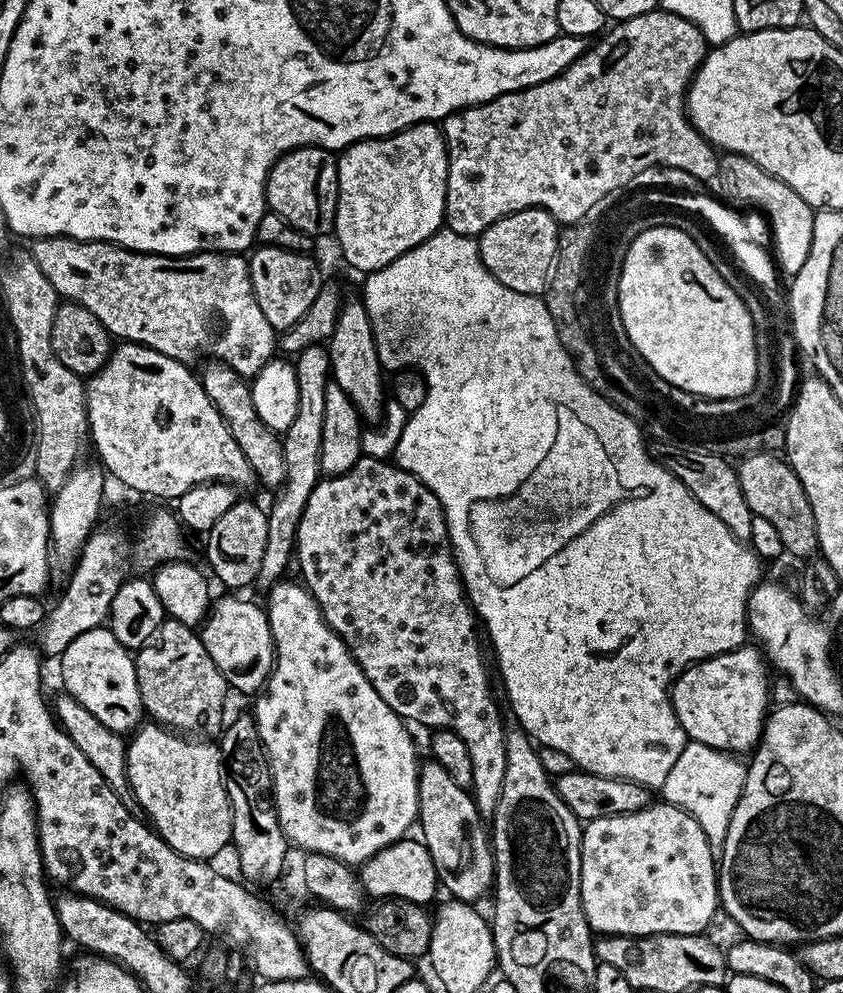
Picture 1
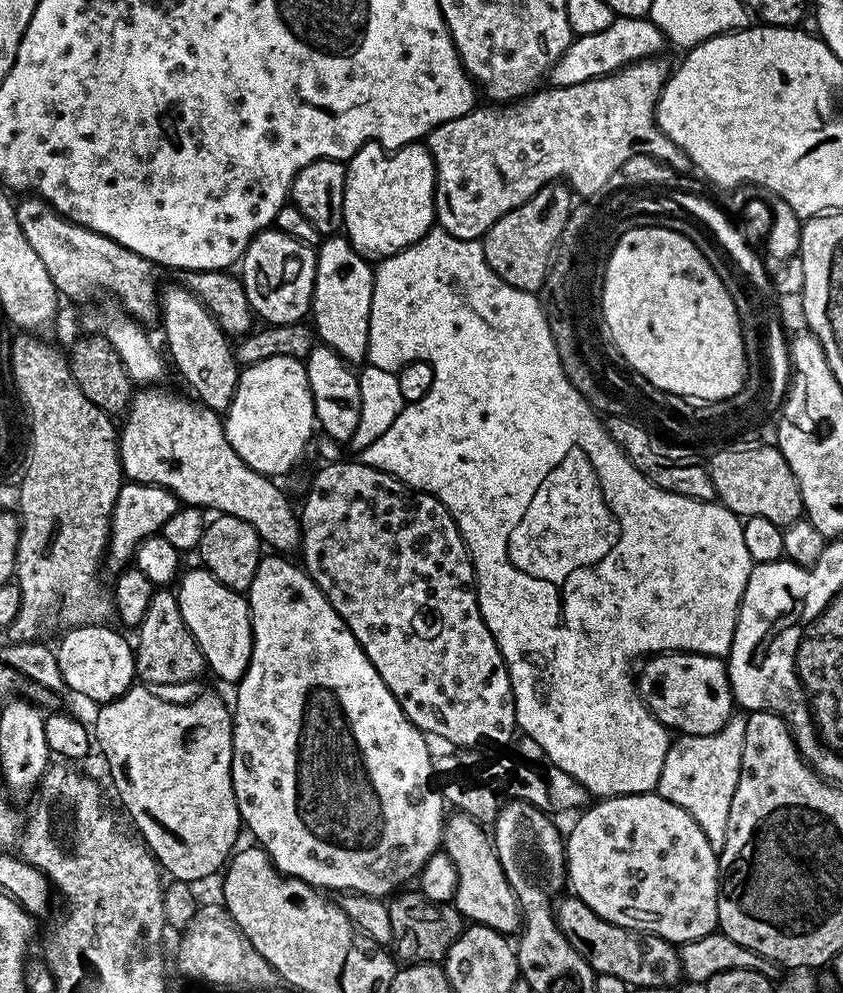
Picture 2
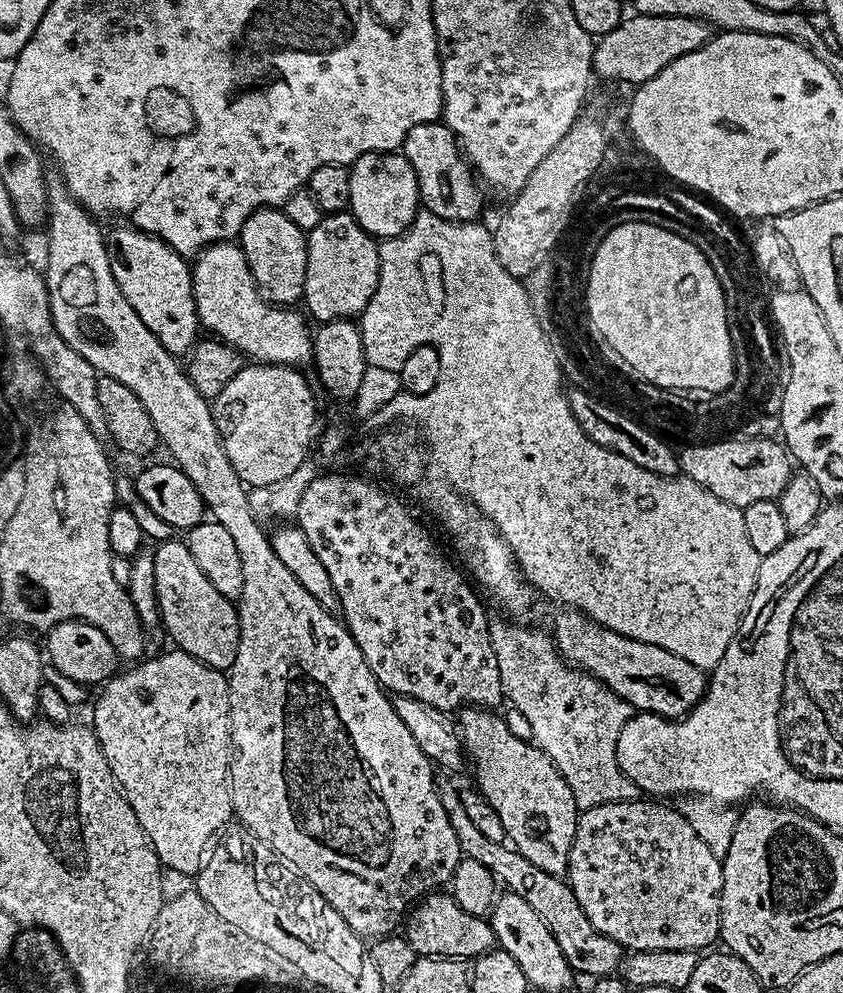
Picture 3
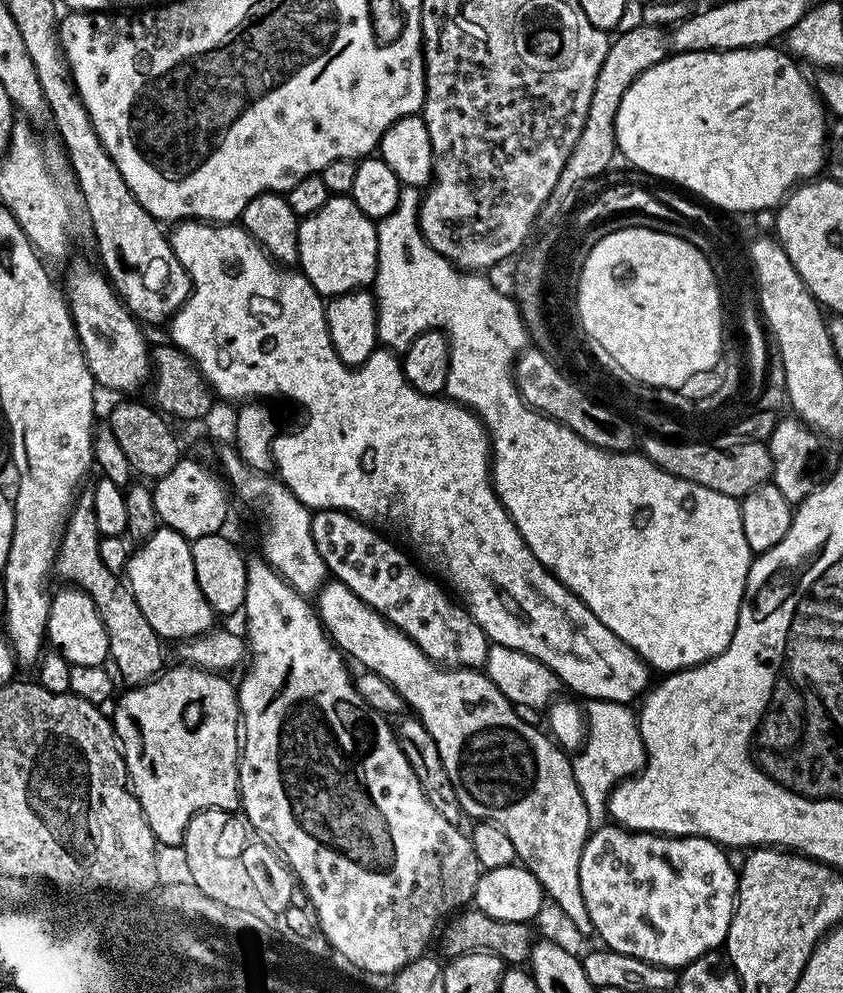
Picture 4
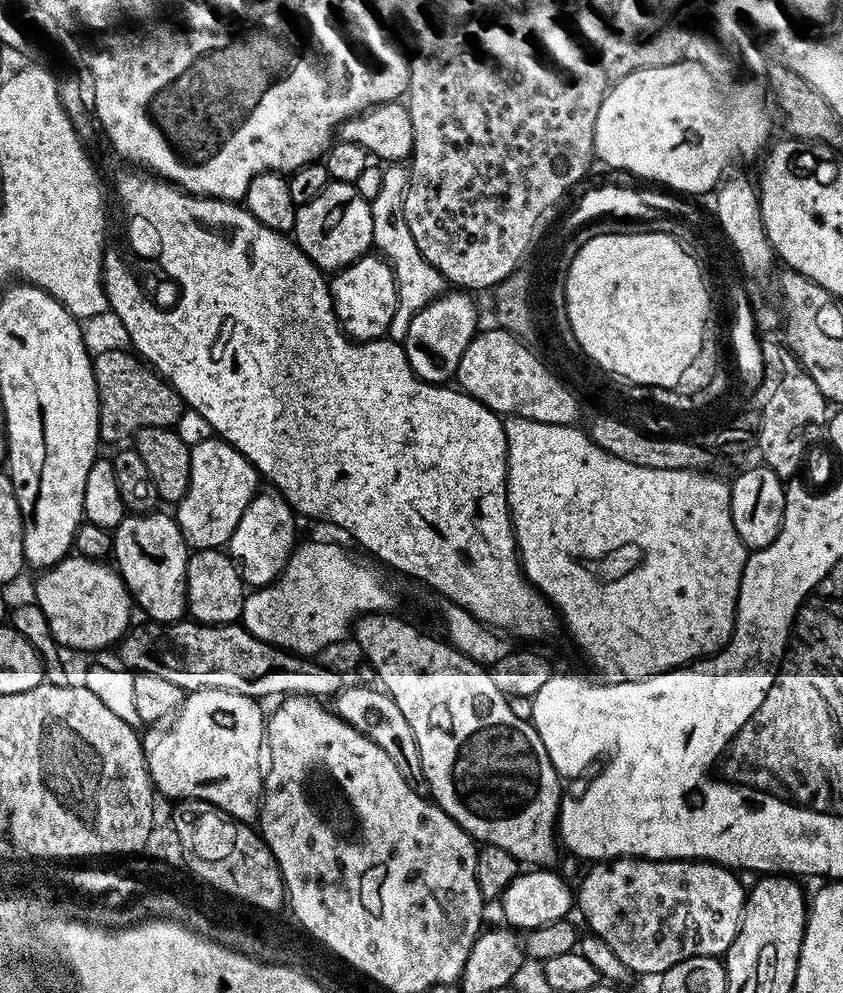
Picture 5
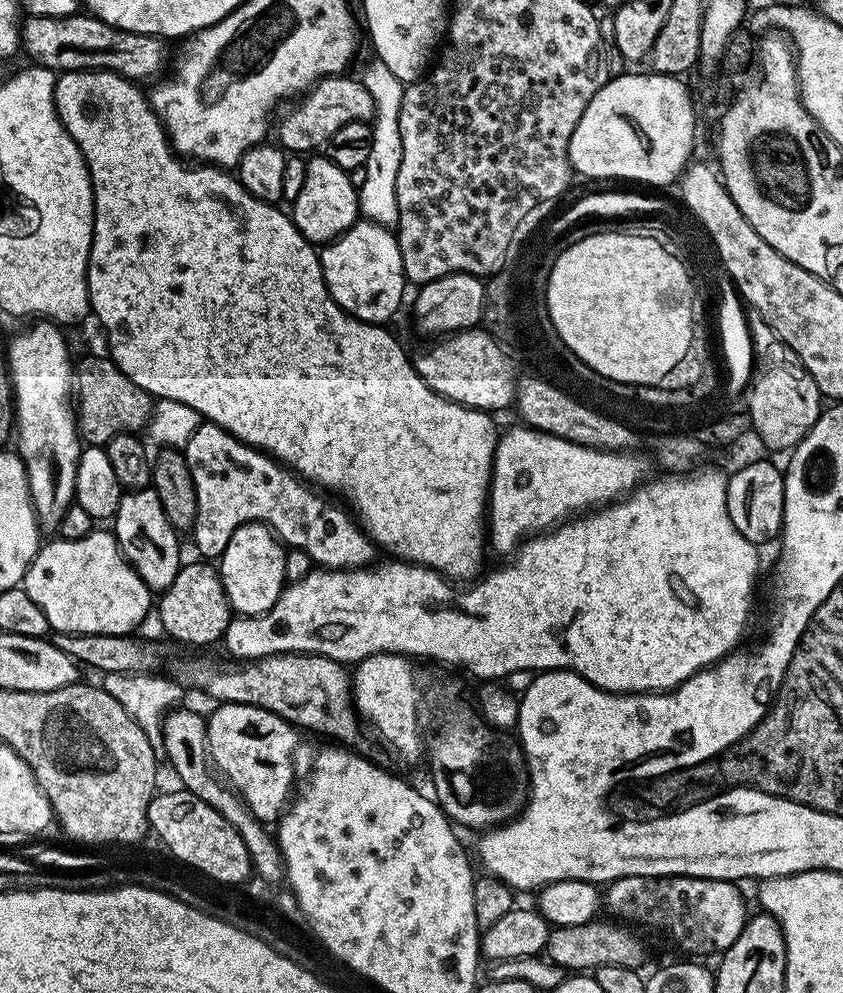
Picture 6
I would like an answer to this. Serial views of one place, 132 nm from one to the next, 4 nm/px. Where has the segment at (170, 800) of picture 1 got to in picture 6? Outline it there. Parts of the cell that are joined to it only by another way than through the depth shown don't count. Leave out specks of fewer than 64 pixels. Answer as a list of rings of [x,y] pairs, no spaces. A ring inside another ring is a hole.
[[[220,704],[213,708],[212,716],[207,717],[208,755],[217,773],[235,788],[259,820],[279,821],[294,792],[292,755],[296,752],[297,729],[258,706]]]

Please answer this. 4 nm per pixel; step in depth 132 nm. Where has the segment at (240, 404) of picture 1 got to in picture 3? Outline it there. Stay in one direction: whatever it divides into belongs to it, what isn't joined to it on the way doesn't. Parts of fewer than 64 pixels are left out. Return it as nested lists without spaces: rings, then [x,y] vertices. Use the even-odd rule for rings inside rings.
[[[127,227],[114,229],[112,236],[110,232],[114,282],[118,282],[118,290],[122,290],[126,302],[134,306],[134,314],[142,318],[146,330],[162,342],[164,349],[177,358],[187,357],[202,332],[196,309],[193,269],[189,261],[164,240],[138,227]]]

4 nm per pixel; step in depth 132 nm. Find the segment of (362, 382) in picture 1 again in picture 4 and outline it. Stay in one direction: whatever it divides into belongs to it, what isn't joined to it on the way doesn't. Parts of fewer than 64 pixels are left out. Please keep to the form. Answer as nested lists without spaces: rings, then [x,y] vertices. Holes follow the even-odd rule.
[[[329,195],[326,206],[300,220],[298,230],[299,271],[318,295],[331,298],[364,290],[376,279],[378,266],[377,225],[352,201],[351,195]]]

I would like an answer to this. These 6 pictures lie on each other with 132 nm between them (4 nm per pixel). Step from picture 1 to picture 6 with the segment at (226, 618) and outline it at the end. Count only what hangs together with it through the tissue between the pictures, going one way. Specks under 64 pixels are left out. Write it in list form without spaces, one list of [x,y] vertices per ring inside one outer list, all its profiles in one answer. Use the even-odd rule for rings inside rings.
[[[150,486],[125,491],[114,517],[115,524],[116,543],[119,544],[124,559],[132,565],[132,569],[139,574],[142,582],[146,582],[146,586],[151,588],[153,593],[165,592],[170,586],[170,582],[174,582],[174,578],[182,566],[182,559],[180,560],[181,537],[166,518],[166,514],[162,510],[162,502],[158,502],[156,491]]]

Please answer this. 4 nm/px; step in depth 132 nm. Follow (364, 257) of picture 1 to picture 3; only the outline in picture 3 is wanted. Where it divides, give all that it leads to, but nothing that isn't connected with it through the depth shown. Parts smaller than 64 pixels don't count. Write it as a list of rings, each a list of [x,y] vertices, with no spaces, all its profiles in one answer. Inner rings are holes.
[[[366,152],[350,166],[350,202],[352,216],[373,238],[401,236],[421,211],[418,178],[403,154]]]

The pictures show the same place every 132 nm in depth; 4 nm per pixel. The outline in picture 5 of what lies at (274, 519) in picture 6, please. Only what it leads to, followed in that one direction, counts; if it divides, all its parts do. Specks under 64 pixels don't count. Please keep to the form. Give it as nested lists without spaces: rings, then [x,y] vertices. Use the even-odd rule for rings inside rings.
[[[203,440],[191,445],[191,449],[190,482],[186,494],[175,505],[174,519],[189,549],[223,549],[234,534],[243,511],[258,493],[262,477],[255,466],[225,440]]]

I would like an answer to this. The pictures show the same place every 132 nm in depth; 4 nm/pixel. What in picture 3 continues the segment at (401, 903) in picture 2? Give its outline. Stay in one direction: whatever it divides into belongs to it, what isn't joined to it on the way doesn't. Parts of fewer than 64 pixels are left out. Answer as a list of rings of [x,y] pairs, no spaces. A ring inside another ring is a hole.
[[[437,890],[421,899],[407,913],[408,933],[406,939],[420,958],[439,958],[442,960],[471,961],[484,952],[497,947],[496,935],[491,923],[485,917],[475,916],[462,906],[450,894]],[[444,895],[444,896],[443,896]]]

